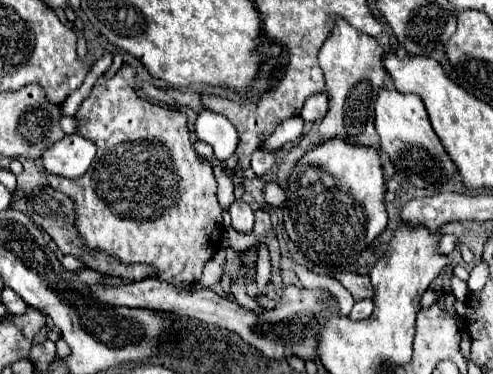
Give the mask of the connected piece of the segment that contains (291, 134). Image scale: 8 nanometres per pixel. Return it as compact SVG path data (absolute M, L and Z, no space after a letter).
M300 116L284 120L284 122L274 130L274 134L268 136L268 140L262 140L262 142L260 142L260 150L274 152L274 150L278 150L280 146L284 146L286 142L298 140L300 134L302 134L302 126L304 126L304 120L302 120Z

